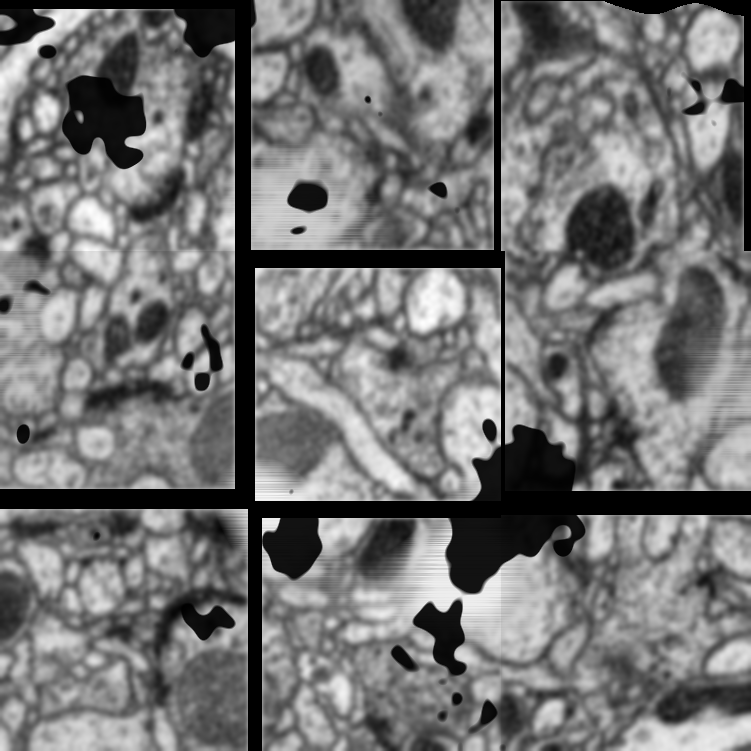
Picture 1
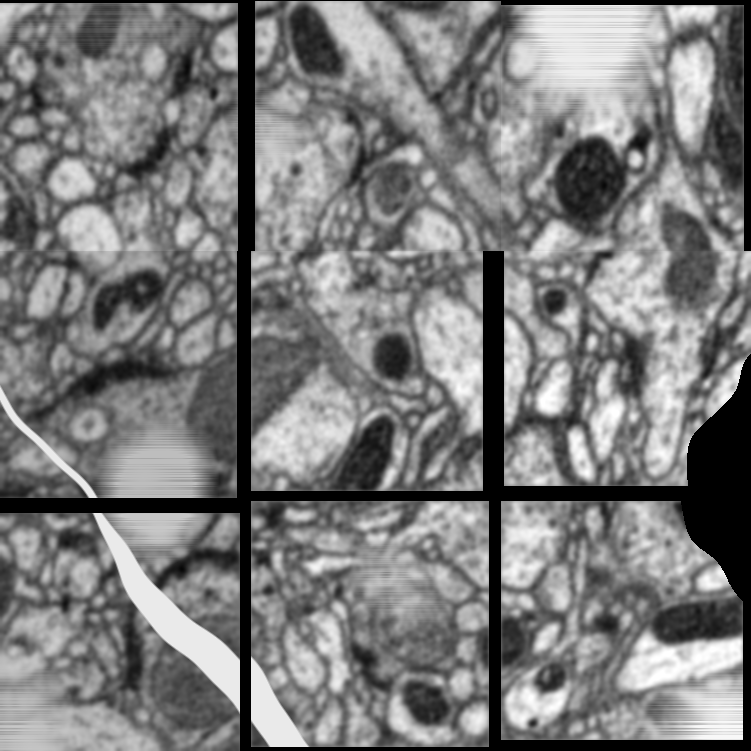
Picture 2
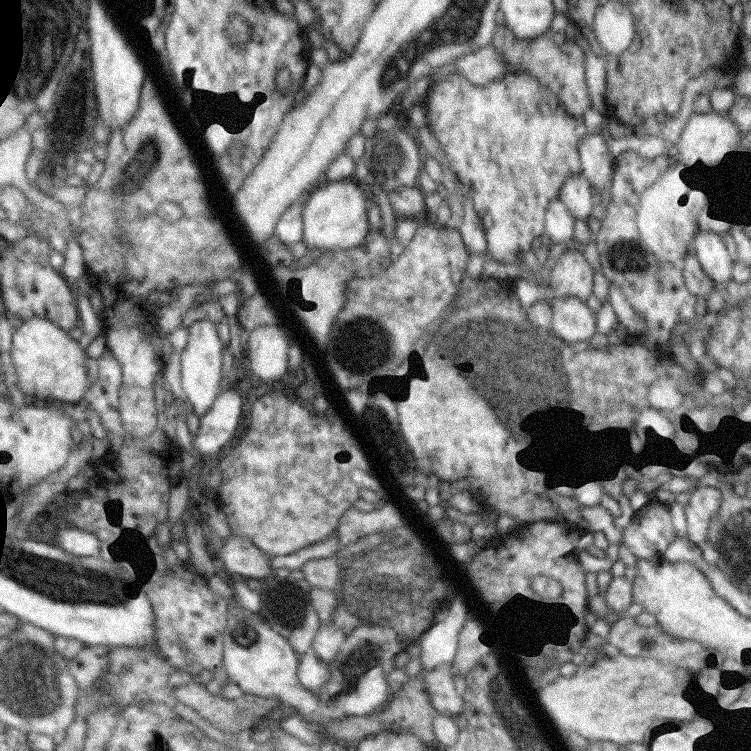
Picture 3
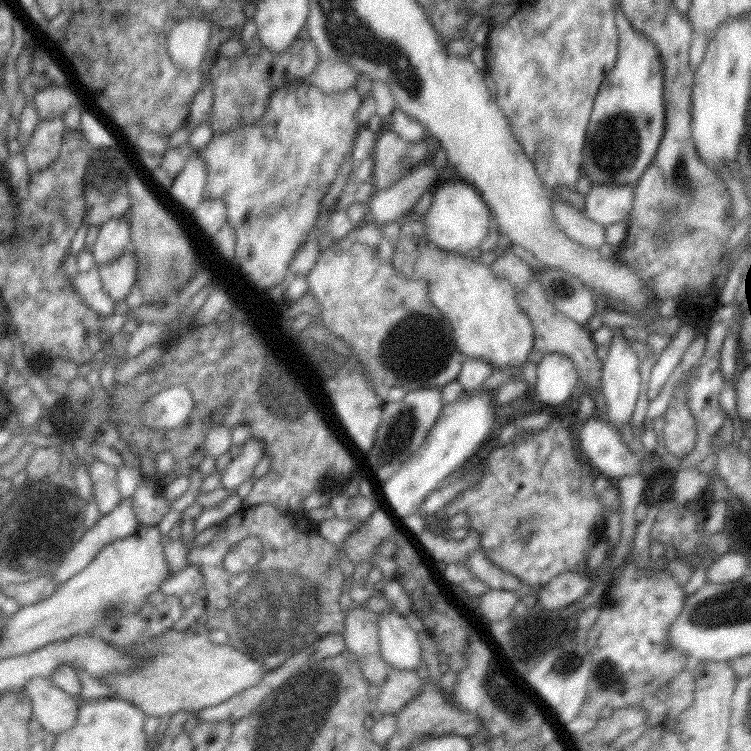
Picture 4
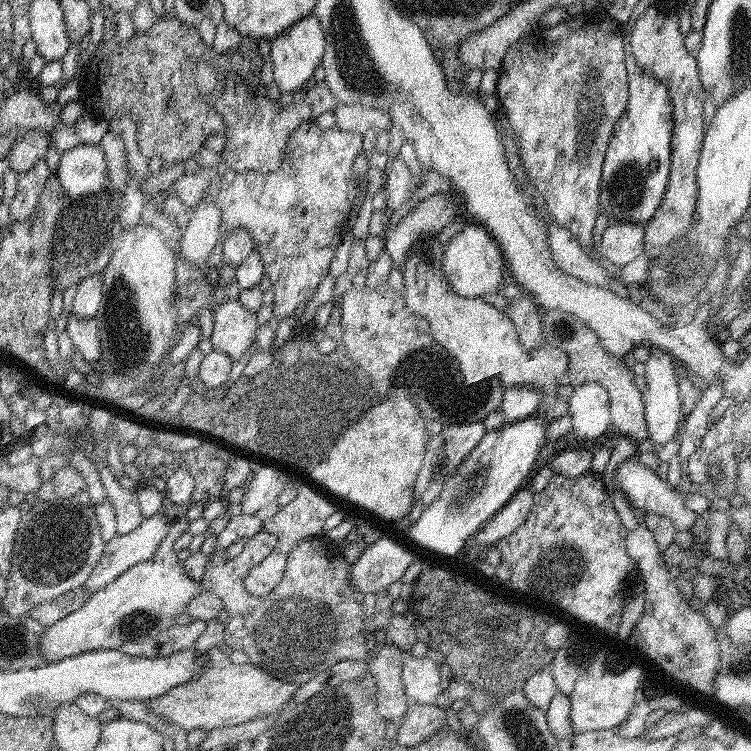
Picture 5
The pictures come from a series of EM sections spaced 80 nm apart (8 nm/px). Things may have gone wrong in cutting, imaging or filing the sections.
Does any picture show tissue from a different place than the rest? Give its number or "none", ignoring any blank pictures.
none

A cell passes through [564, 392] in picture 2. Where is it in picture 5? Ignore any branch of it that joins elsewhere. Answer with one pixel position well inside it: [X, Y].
[590, 408]

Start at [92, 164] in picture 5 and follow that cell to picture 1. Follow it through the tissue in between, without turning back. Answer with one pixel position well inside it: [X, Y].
[88, 217]

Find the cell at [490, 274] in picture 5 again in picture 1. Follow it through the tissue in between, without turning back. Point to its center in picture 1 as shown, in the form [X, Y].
[439, 298]

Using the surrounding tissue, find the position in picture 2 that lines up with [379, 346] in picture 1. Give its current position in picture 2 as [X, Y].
[352, 269]

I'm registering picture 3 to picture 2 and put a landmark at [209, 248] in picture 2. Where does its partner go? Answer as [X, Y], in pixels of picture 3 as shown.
[558, 214]

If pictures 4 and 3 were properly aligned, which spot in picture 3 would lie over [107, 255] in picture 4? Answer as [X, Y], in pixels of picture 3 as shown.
[717, 269]

